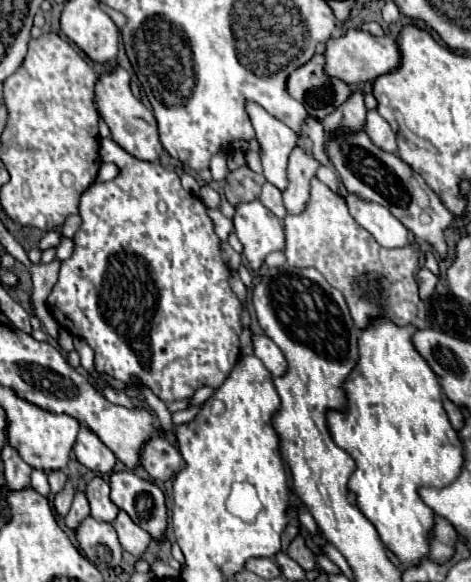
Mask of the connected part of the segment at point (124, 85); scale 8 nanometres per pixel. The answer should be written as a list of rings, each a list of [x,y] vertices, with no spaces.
[[[115,67],[113,73],[103,75],[95,83],[95,103],[97,103],[97,109],[99,109],[101,117],[109,125],[111,137],[117,145],[121,145],[135,159],[155,161],[163,153],[163,145],[161,145],[159,133],[157,133],[157,123],[155,123],[153,113],[147,107],[143,107],[143,103],[139,99],[133,97],[130,80],[131,77],[128,71],[121,69],[121,67]]]

